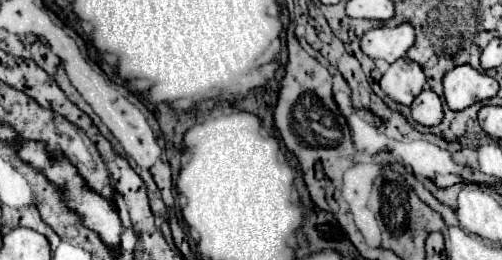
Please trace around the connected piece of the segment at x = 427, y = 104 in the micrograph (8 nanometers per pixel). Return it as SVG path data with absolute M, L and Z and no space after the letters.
M425 89L411 105L411 117L419 123L419 125L439 125L443 119L443 107L441 107L441 99L437 97L437 93L433 93L431 89Z

